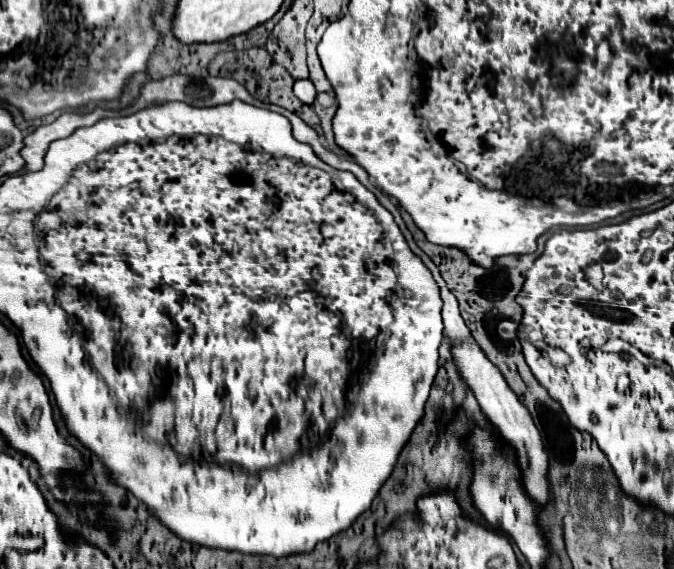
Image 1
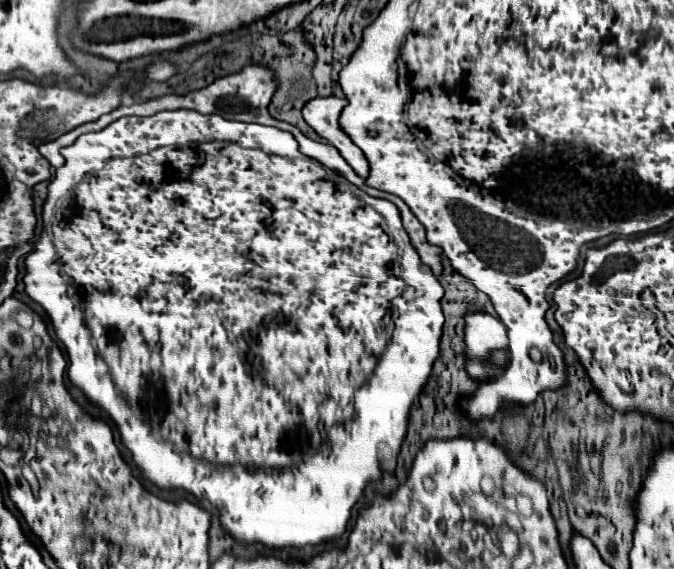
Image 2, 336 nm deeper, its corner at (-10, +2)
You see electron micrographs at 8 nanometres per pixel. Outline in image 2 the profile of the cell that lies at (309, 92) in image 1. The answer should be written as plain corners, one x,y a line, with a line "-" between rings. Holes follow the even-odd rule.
314,97
310,99
304,109
304,121
322,137
326,139
330,145
334,145
342,157
346,159
346,163
360,175
366,179
368,175
368,161
362,155
362,151
350,141
350,137
342,131
340,127
340,113
342,109
348,105
346,99
340,97

